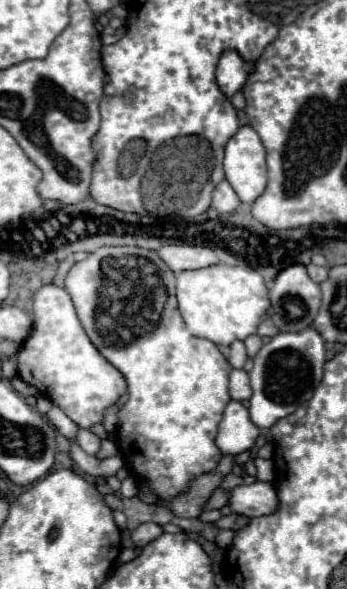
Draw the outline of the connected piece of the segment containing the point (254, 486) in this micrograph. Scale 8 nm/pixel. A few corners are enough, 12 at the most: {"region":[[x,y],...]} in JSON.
{"region":[[255,481],[229,491],[237,515],[261,517],[277,509],[271,483]]}

